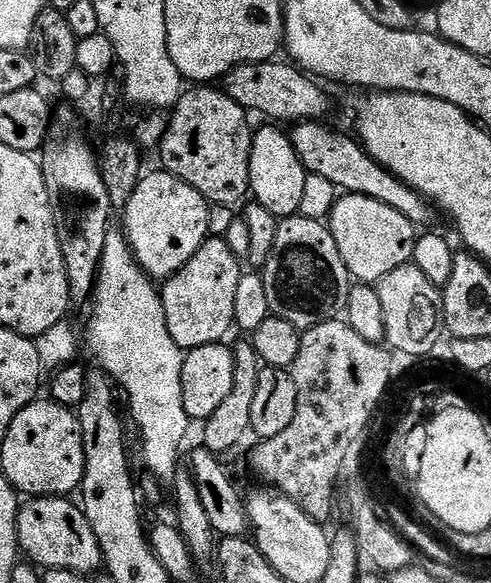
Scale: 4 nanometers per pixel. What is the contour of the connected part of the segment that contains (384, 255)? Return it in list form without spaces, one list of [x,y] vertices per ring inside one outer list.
[[[351,194],[341,195],[335,201],[330,227],[334,242],[338,242],[338,254],[342,254],[342,262],[346,262],[348,275],[353,281],[369,286],[379,284],[390,270],[398,270],[398,266],[411,261],[418,235],[417,225],[394,207],[386,206],[386,202]]]

